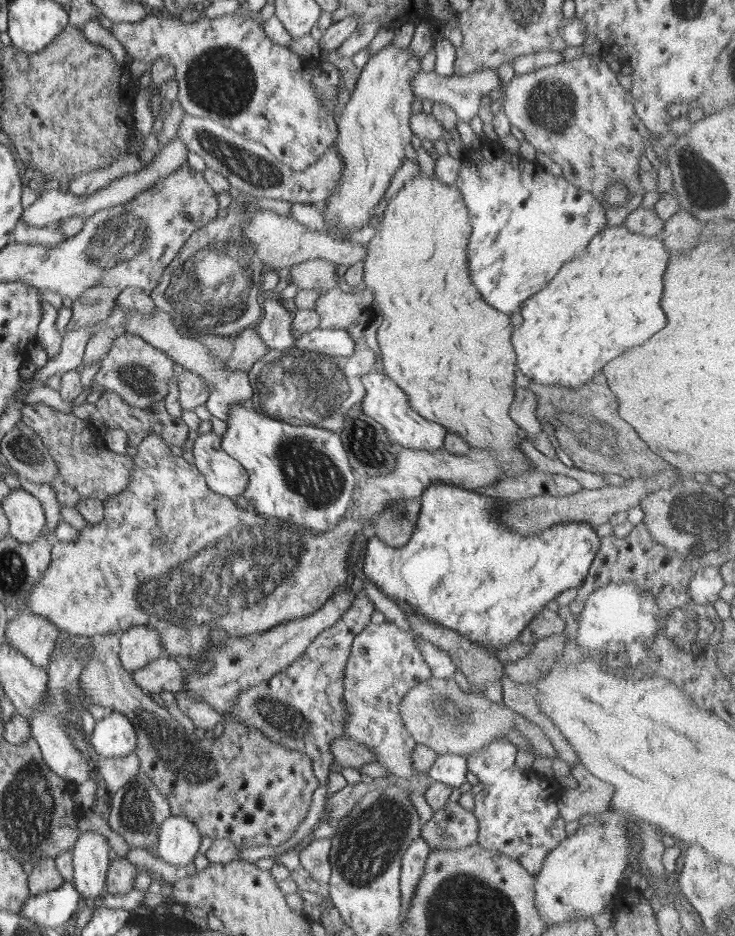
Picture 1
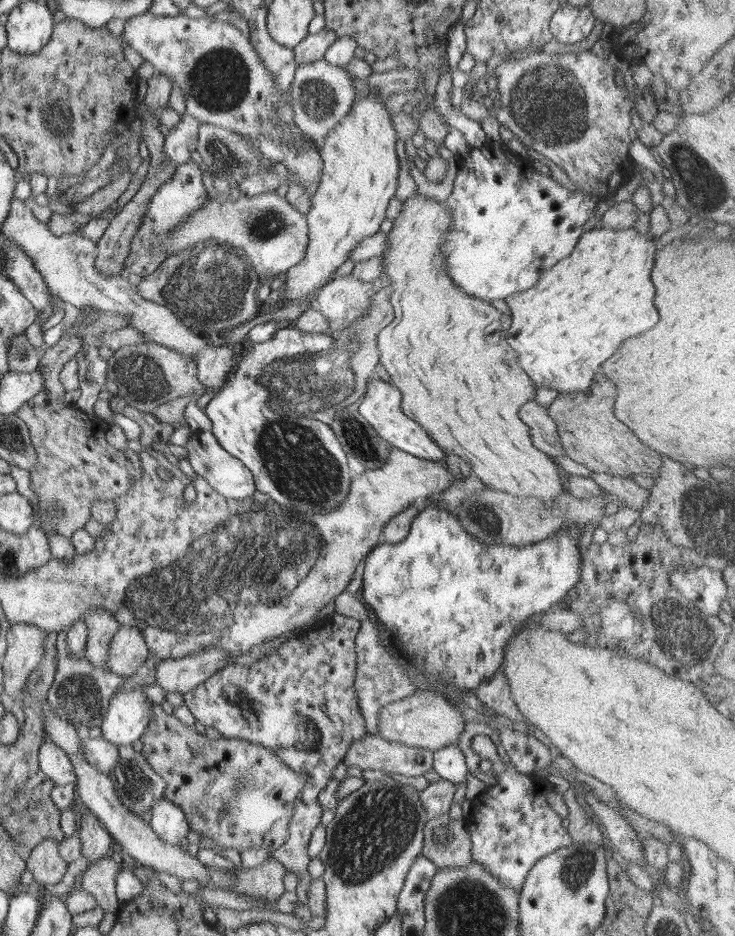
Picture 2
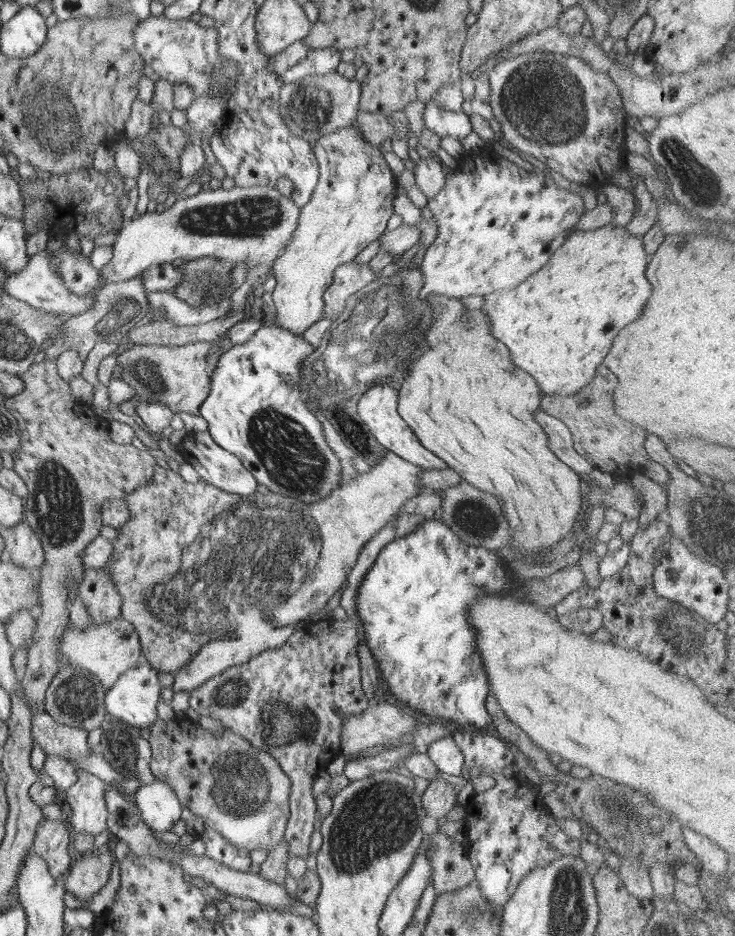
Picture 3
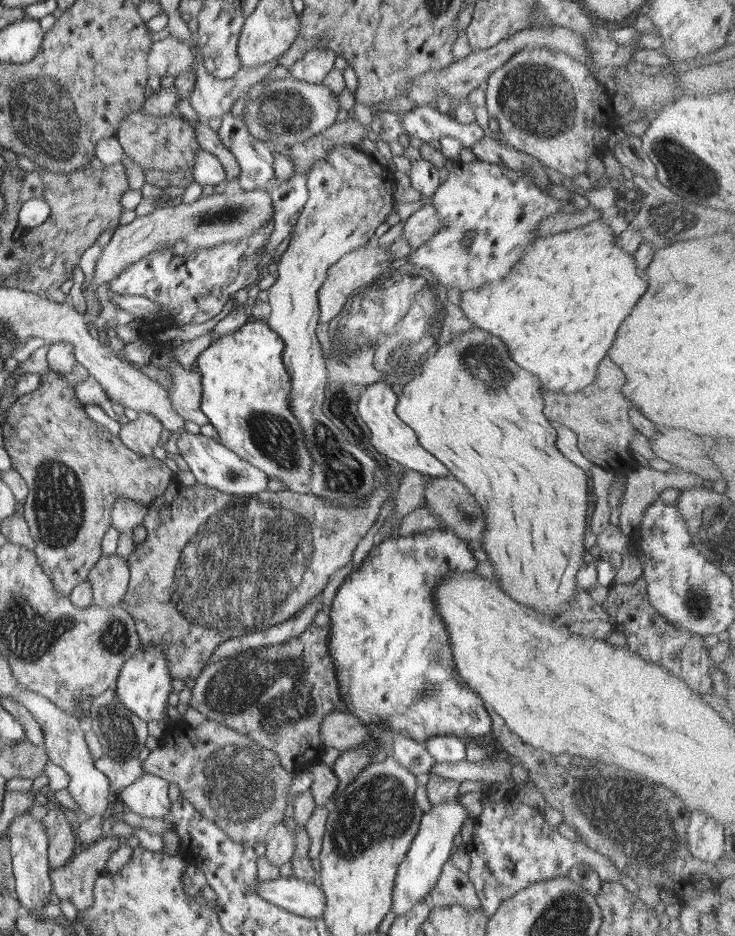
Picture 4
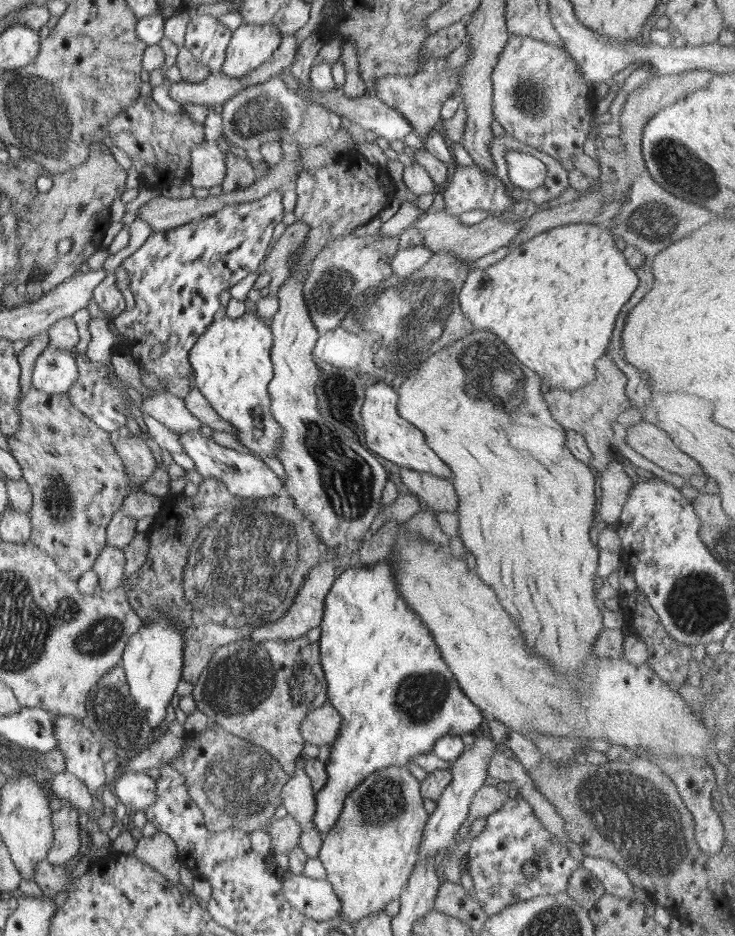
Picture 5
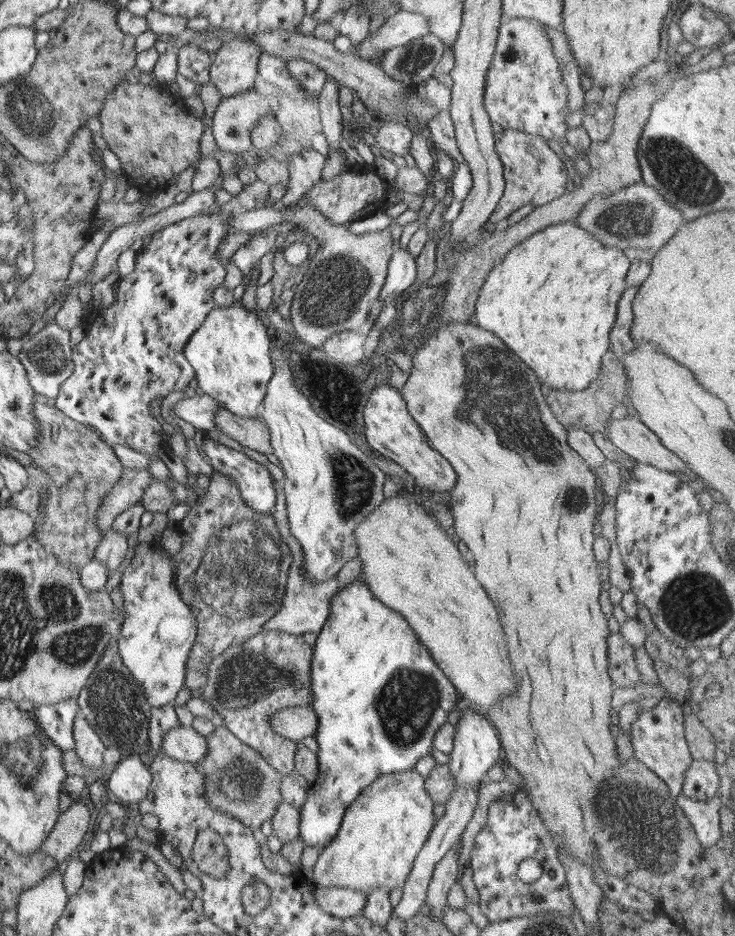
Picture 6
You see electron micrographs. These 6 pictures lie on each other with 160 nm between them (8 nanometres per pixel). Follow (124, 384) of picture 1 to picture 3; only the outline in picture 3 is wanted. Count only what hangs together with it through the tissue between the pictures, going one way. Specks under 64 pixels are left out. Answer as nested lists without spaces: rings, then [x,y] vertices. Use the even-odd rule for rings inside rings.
[[[198,342],[186,346],[134,346],[116,357],[122,366],[121,378],[135,390],[132,401],[162,403],[175,414],[199,413],[200,405],[211,389],[211,376],[206,356],[214,350],[211,342]]]

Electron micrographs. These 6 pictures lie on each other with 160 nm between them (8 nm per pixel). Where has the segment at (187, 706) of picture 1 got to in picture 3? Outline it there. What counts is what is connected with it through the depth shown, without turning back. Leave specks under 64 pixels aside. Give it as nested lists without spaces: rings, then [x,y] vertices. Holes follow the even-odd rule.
[[[328,618],[318,621],[294,632],[281,647],[262,651],[246,663],[231,666],[190,691],[189,706],[199,715],[219,720],[260,751],[271,754],[281,770],[292,779],[293,786],[289,794],[291,813],[285,828],[285,842],[290,857],[308,858],[310,836],[314,832],[314,822],[318,819],[317,804],[311,788],[318,772],[340,754],[342,717],[358,715],[369,707],[366,694],[362,691],[360,659],[356,652],[358,639],[357,628],[351,620]]]

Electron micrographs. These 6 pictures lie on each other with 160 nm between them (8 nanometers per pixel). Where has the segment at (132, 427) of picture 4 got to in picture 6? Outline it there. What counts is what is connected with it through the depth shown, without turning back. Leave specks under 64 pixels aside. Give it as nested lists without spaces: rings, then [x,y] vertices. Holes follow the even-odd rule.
[[[149,467],[137,469],[123,469],[122,478],[112,488],[110,494],[104,499],[104,503],[100,505],[96,520],[98,520],[98,530],[102,534],[108,533],[114,520],[118,518],[118,514],[122,514],[124,510],[133,508],[134,505],[141,502],[142,496],[146,488],[154,482]]]

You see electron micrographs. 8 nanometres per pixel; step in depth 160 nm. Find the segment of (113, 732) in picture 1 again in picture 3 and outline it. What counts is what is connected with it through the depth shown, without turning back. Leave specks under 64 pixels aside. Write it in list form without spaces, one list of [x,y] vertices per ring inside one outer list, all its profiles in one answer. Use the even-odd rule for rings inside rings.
[[[145,659],[125,672],[120,678],[105,691],[105,709],[107,714],[111,714],[116,720],[143,729],[152,727],[159,719],[158,707],[160,704],[160,683],[157,677],[158,671],[154,669]]]

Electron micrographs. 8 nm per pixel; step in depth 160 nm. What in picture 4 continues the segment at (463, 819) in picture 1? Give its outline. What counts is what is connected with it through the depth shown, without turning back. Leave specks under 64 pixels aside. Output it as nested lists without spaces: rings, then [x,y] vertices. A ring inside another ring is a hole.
[[[451,859],[444,863],[439,879],[429,894],[432,896],[434,908],[438,910],[452,905],[462,905],[471,909],[480,909],[481,906],[469,873],[454,867]]]

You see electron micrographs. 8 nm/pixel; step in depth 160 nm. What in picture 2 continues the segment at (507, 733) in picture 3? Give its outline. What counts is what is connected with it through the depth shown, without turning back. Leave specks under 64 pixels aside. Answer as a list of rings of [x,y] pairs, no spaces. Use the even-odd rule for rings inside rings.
[[[500,668],[494,675],[483,680],[476,688],[475,695],[486,706],[493,708],[498,716],[506,716],[512,721],[528,722],[517,709],[511,695],[510,683]]]

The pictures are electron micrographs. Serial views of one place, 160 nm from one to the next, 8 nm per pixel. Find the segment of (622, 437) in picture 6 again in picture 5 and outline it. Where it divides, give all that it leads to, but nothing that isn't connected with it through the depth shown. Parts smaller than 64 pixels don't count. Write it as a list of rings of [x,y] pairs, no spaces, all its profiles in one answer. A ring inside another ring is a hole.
[[[642,420],[626,430],[627,444],[656,466],[686,478],[704,473],[698,462],[690,458],[690,455],[686,454],[659,426]]]

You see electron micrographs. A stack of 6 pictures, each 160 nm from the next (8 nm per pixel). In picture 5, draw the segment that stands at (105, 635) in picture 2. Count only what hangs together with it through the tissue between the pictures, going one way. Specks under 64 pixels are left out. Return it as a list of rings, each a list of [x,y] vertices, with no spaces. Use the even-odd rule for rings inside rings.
[[[107,545],[97,557],[93,566],[98,575],[99,588],[110,592],[120,590],[124,578],[125,555],[122,549]]]

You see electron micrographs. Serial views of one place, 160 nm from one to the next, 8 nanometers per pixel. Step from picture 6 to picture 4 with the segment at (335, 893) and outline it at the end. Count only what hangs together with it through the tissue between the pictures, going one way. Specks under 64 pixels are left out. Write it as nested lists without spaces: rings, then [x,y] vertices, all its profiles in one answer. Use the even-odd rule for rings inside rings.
[[[293,875],[278,877],[258,881],[255,891],[270,904],[275,904],[292,914],[313,919],[323,916],[326,899],[315,881],[306,882]]]

